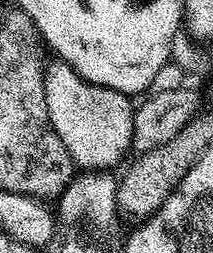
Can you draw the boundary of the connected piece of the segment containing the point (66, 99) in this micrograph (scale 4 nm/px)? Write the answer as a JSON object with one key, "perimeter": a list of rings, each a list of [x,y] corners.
{"perimeter":[[[54,61],[45,69],[46,108],[50,110],[50,124],[54,132],[64,141],[64,149],[68,149],[70,159],[75,168],[87,167],[87,172],[109,172],[112,167],[131,150],[134,141],[135,108],[127,96],[108,93],[105,87],[96,87],[86,82],[68,63]]]}

